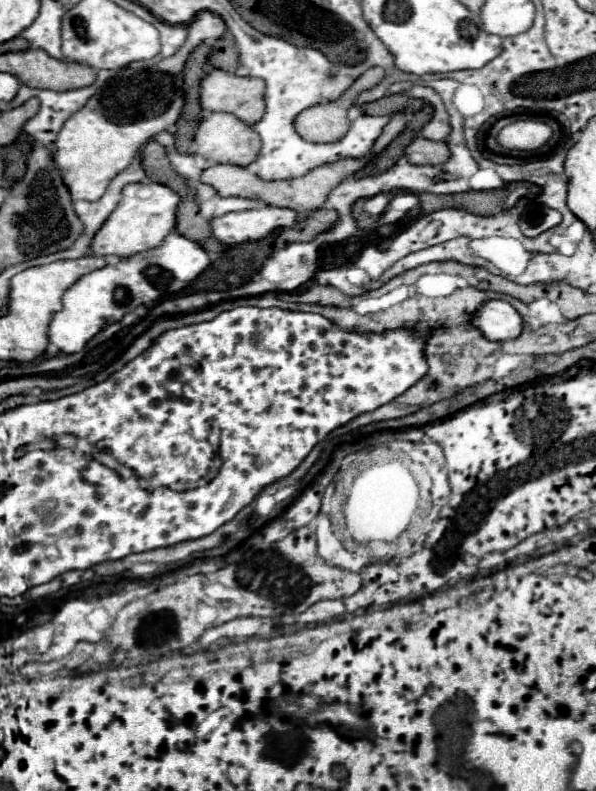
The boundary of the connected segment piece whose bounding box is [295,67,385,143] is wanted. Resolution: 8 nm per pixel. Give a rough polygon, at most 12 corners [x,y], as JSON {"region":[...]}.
{"region":[[367,69],[337,101],[303,111],[295,129],[309,143],[341,141],[351,103],[381,83]]}

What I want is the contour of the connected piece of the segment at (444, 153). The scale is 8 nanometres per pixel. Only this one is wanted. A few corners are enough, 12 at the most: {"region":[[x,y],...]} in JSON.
{"region":[[417,137],[405,149],[415,165],[441,165],[451,157],[443,141]]}

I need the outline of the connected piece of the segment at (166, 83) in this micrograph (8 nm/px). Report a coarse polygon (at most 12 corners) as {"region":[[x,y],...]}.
{"region":[[201,11],[175,55],[119,69],[67,119],[55,165],[101,199],[179,121],[185,61],[225,23]]}

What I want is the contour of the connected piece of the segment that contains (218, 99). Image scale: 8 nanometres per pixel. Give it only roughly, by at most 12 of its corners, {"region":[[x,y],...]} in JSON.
{"region":[[209,69],[201,107],[249,125],[265,115],[265,81]]}

